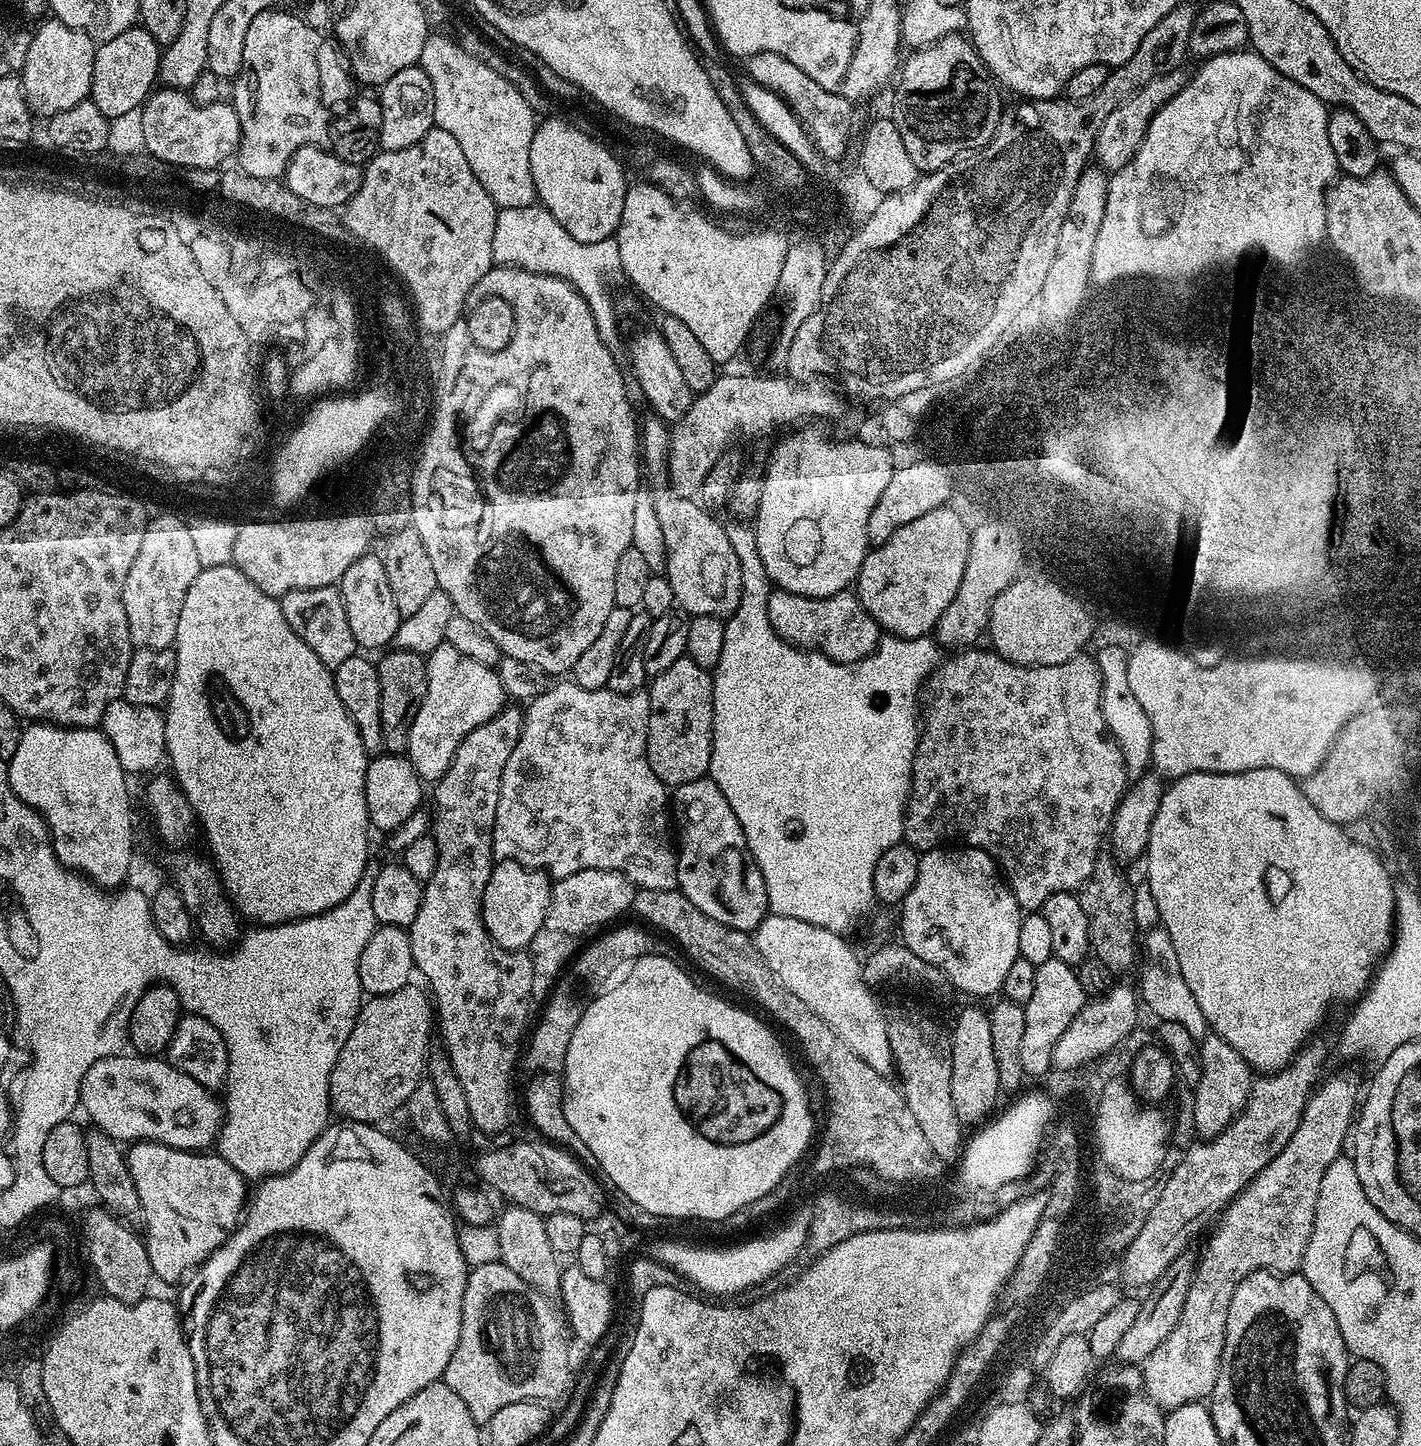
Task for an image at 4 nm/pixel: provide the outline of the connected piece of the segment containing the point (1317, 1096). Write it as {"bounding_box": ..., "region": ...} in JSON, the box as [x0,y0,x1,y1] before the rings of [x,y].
{"bounding_box":[1142,1076,1362,1410],"region":[[[1332,1076],[1322,1084],[1304,1103],[1300,1121],[1290,1142],[1286,1142],[1284,1149],[1246,1187],[1241,1188],[1228,1207],[1219,1213],[1218,1223],[1211,1229],[1212,1237],[1209,1238],[1204,1253],[1199,1253],[1196,1261],[1196,1273],[1190,1282],[1190,1288],[1186,1290],[1186,1300],[1178,1324],[1170,1330],[1162,1346],[1158,1346],[1158,1350],[1154,1350],[1154,1354],[1150,1354],[1150,1358],[1142,1365],[1144,1392],[1161,1410],[1204,1402],[1211,1397],[1214,1382],[1218,1382],[1226,1338],[1226,1314],[1230,1310],[1230,1298],[1234,1298],[1238,1282],[1242,1282],[1242,1278],[1246,1278],[1246,1274],[1251,1272],[1271,1270],[1277,1274],[1292,1274],[1301,1267],[1304,1251],[1310,1242],[1322,1178],[1330,1162],[1337,1160],[1345,1151],[1346,1141],[1358,1112],[1358,1097],[1362,1092],[1352,1076]]]}

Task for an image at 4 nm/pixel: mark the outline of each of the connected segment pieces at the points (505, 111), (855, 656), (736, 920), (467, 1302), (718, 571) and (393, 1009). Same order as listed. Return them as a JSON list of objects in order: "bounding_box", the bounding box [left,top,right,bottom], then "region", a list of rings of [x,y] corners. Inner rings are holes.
[{"bounding_box":[419,35,538,209],"region":[[[429,35],[426,46],[422,46],[419,67],[426,70],[430,84],[434,86],[434,125],[446,130],[462,146],[474,178],[482,182],[486,194],[496,203],[497,209],[510,206],[530,206],[537,203],[534,178],[530,174],[530,142],[534,142],[538,112],[532,109],[522,95],[501,74],[490,70],[478,58],[466,54],[462,46],[450,35]]]},{"bounding_box":[766,588,882,664],"region":[[[776,588],[768,596],[766,614],[770,614],[770,626],[787,644],[803,648],[805,652],[821,652],[839,664],[853,664],[866,658],[880,645],[882,629],[875,618],[864,609],[855,591],[845,590],[811,600],[809,596]]]},{"bounding_box":[672,776,769,932],"region":[[[707,776],[676,788],[672,808],[675,817],[677,814],[682,819],[683,826],[680,832],[678,830],[677,889],[707,917],[739,932],[754,932],[769,915],[765,879],[745,854],[741,823],[725,795]]]},{"bounding_box":[442,1263,570,1426],"region":[[[504,1263],[478,1266],[469,1271],[462,1298],[458,1346],[442,1382],[466,1402],[466,1410],[470,1410],[470,1418],[476,1424],[486,1426],[510,1402],[549,1402],[555,1396],[565,1395],[570,1384],[570,1336],[561,1313],[559,1316],[548,1304],[551,1303]]]},{"bounding_box":[650,486,742,618],"region":[[[665,486],[650,496],[650,503],[657,511],[657,522],[665,535],[667,556],[666,575],[670,582],[670,590],[674,590],[679,611],[694,616],[718,616],[727,618],[738,610],[738,602],[742,602],[742,566],[738,566],[738,558],[734,555],[734,546],[730,546],[727,527],[715,520],[711,511],[705,510],[695,499],[681,496],[671,487]]]},{"bounding_box":[328,982,434,1125],"region":[[[409,982],[394,994],[363,1001],[352,1035],[346,1038],[330,1074],[328,1099],[335,1111],[344,1112],[345,1121],[375,1125],[375,1120],[384,1120],[399,1108],[401,1111],[414,1094],[414,1086],[425,1075],[428,1035],[434,1032],[434,1004],[424,992],[416,982]]]}]

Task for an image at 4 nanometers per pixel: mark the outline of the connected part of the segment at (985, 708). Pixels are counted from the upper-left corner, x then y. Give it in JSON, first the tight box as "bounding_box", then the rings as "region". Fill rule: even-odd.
{"bounding_box":[904,646,1129,913],"region":[[[973,646],[967,650],[957,651],[955,654],[937,664],[936,671],[928,677],[926,687],[922,692],[922,731],[920,733],[920,741],[916,743],[916,757],[912,763],[912,787],[908,794],[908,802],[904,805],[904,840],[911,848],[915,848],[917,852],[923,854],[929,848],[938,848],[947,845],[949,842],[959,842],[961,845],[970,848],[981,848],[986,854],[990,854],[996,861],[997,868],[1000,869],[1007,885],[1011,888],[1014,898],[1018,902],[1018,906],[1025,913],[1039,913],[1043,909],[1046,898],[1050,898],[1059,892],[1075,893],[1083,888],[1086,881],[1092,876],[1092,872],[1096,869],[1097,860],[1101,859],[1100,843],[1105,843],[1106,837],[1109,835],[1112,827],[1112,816],[1116,812],[1120,799],[1124,797],[1126,787],[1129,785],[1128,771],[1126,770],[1126,762],[1122,758],[1122,750],[1116,745],[1116,741],[1108,734],[1108,727],[1104,721],[1102,714],[1102,706],[1100,705],[1100,668],[1096,665],[1095,659],[1091,655],[1081,654],[1070,658],[1066,662],[1062,662],[1058,666],[1030,666],[1018,665],[1014,662],[1007,661],[993,650],[983,652],[980,646]]]}

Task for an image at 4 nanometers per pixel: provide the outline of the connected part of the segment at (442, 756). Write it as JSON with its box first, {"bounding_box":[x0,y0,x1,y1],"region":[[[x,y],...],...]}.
{"bounding_box":[406,644,506,782],"region":[[[439,644],[426,659],[426,698],[418,710],[418,718],[414,718],[414,726],[410,726],[406,755],[421,781],[435,782],[443,778],[450,762],[454,762],[454,754],[458,746],[462,746],[462,738],[466,738],[470,730],[497,716],[506,707],[506,697],[496,668],[487,668],[482,662],[474,662],[474,658],[466,658],[466,654],[454,650],[454,646]]]}

